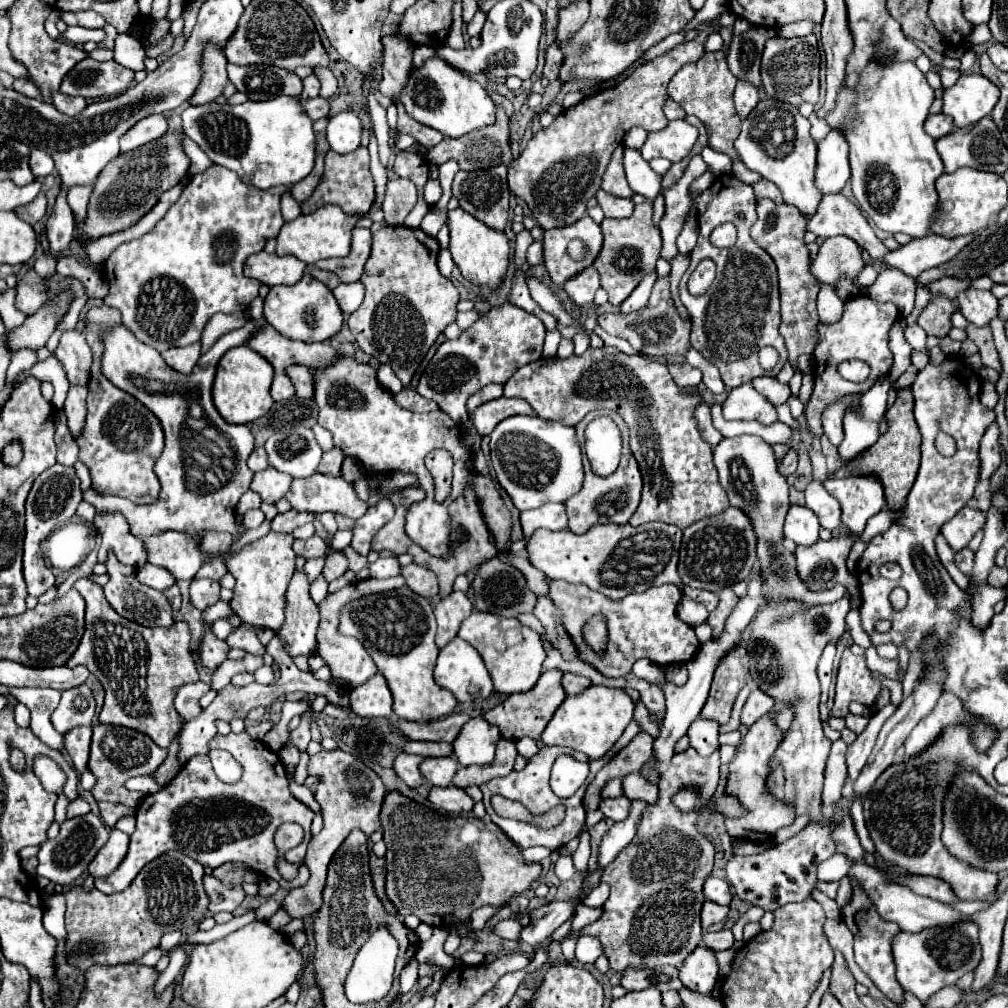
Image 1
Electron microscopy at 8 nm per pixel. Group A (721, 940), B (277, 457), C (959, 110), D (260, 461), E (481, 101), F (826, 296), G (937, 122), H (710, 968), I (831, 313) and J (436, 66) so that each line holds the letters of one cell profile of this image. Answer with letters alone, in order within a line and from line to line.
A
B
C
D
E J
F I
G
H

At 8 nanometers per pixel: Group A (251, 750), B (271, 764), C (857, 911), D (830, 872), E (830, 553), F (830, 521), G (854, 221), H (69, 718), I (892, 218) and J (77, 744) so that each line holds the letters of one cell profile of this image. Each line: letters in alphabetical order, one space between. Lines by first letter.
A B
C
D
E
F
G
H
I
J

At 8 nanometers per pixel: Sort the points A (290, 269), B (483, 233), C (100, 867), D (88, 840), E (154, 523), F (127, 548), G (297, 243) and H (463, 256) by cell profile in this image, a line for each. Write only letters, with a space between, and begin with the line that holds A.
A
B H
C
D
E
F
G

